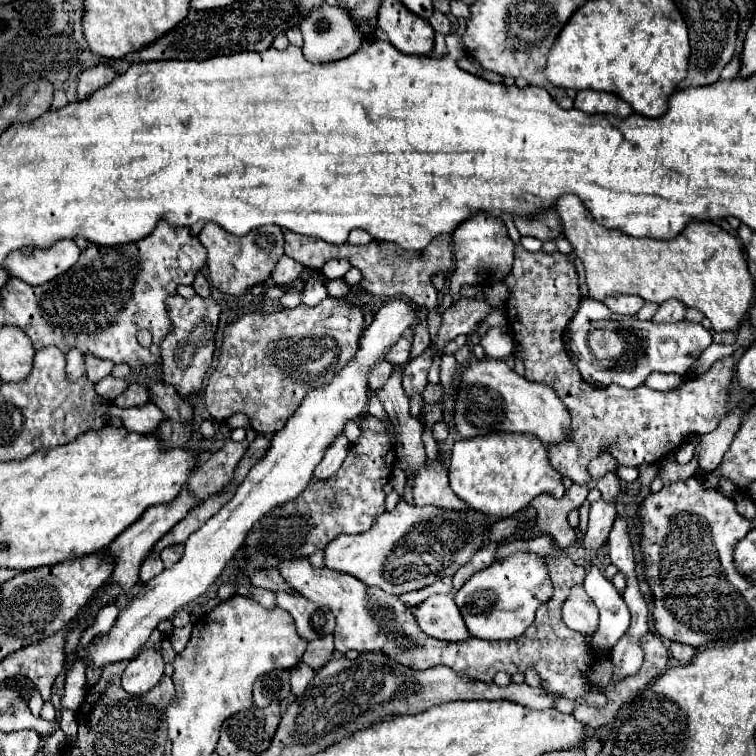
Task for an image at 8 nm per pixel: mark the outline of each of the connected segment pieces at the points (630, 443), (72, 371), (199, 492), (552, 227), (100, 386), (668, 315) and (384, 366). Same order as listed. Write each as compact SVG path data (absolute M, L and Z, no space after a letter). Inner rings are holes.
M517 243L513 271L505 283L511 289L507 321L515 339L515 349L525 361L527 379L551 385L571 411L573 439L563 445L551 445L547 451L551 467L573 483L589 483L587 465L601 451L609 451L623 467L655 463L675 453L691 435L711 433L719 425L719 419L727 415L727 399L735 379L733 357L715 361L709 371L683 381L673 391L655 391L647 385L635 389L619 385L595 388L581 379L563 343L563 333L581 303L579 275L569 255L547 255L543 251L529 253Z
M75 349L67 351L65 371L67 371L67 379L71 379L71 381L79 379L85 373L85 363L83 363L83 353L81 351L75 351Z
M227 441L227 445L219 451L215 451L205 463L199 465L199 469L191 475L187 489L191 489L191 495L199 499L197 503L203 503L211 495L219 493L223 485L229 485L235 473L237 463L245 455L249 443L233 443Z
M555 209L543 211L543 215L539 215L535 221L515 219L515 227L519 229L521 235L537 237L541 241L547 241L547 239L555 241L555 239L563 237L563 225L561 225L561 219Z
M109 375L109 377L101 379L101 383L99 381L95 383L95 391L99 391L99 395L103 395L105 399L113 401L121 391L125 391L127 385L129 385L127 379L115 379L113 375Z
M669 299L663 305L659 305L659 309L655 311L651 321L655 321L655 323L677 323L683 319L683 315L685 315L685 305L677 299Z
M387 361L379 363L379 367L371 367L371 379L369 379L369 389L377 391L379 387L383 387L383 383L385 383L385 381L389 379L391 371L393 371L393 365L391 365L391 363L387 363Z

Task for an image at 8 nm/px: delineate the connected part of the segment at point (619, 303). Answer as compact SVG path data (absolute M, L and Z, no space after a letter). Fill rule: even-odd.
M613 295L613 297L607 297L603 303L611 311L625 313L625 315L635 315L645 305L645 301L639 299L639 297L635 297L635 295Z

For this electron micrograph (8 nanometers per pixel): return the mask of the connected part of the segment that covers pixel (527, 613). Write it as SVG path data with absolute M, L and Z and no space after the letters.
M515 553L501 561L493 561L487 569L477 571L457 593L455 603L463 615L463 621L473 637L479 639L515 639L535 619L539 605L547 603L553 595L547 563L535 553Z

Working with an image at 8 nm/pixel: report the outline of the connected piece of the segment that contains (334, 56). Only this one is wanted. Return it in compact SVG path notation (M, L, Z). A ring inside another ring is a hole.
M323 3L319 9L313 9L311 15L307 19L303 19L301 33L305 39L303 55L311 63L331 63L331 61L345 59L351 53L355 53L363 41L359 31L355 31L355 25L353 25L351 17L347 15L347 11L341 7L331 7L327 3Z

